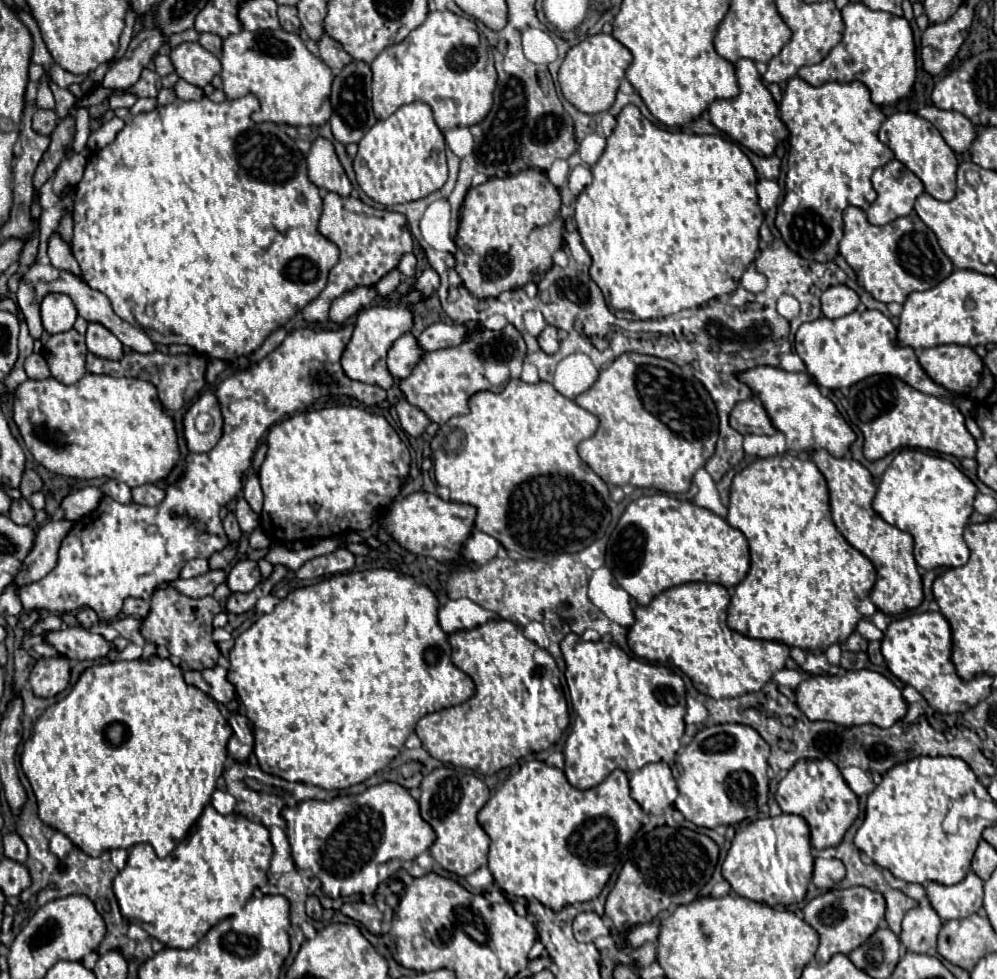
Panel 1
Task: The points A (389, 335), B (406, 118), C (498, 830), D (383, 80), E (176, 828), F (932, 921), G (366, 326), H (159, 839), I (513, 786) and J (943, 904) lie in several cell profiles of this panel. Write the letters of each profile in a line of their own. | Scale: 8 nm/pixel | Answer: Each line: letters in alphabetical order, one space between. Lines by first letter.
A G
B
C I
D
E H
F
J

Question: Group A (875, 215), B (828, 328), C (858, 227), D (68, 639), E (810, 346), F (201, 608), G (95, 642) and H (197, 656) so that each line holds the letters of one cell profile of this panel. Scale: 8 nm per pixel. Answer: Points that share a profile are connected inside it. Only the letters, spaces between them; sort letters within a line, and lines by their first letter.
A
B E
C
D G
F H

